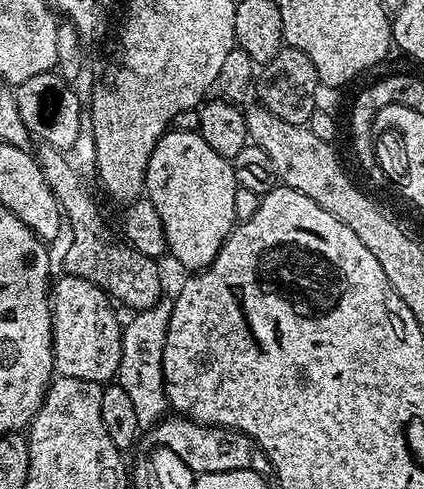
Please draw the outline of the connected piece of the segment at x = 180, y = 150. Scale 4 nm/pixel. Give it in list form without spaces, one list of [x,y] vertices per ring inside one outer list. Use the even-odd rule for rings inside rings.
[[[168,130],[155,145],[145,170],[144,194],[159,213],[159,221],[163,221],[163,233],[168,254],[178,259],[182,268],[196,273],[209,266],[219,253],[219,249],[227,241],[238,222],[237,195],[239,188],[230,160],[223,158],[207,141],[203,141],[200,131]]]

